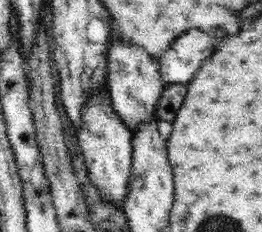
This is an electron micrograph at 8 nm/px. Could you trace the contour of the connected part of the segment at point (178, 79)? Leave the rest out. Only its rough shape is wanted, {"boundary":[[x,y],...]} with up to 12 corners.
{"boundary":[[186,31],[160,57],[166,84],[188,83],[214,45]]}

